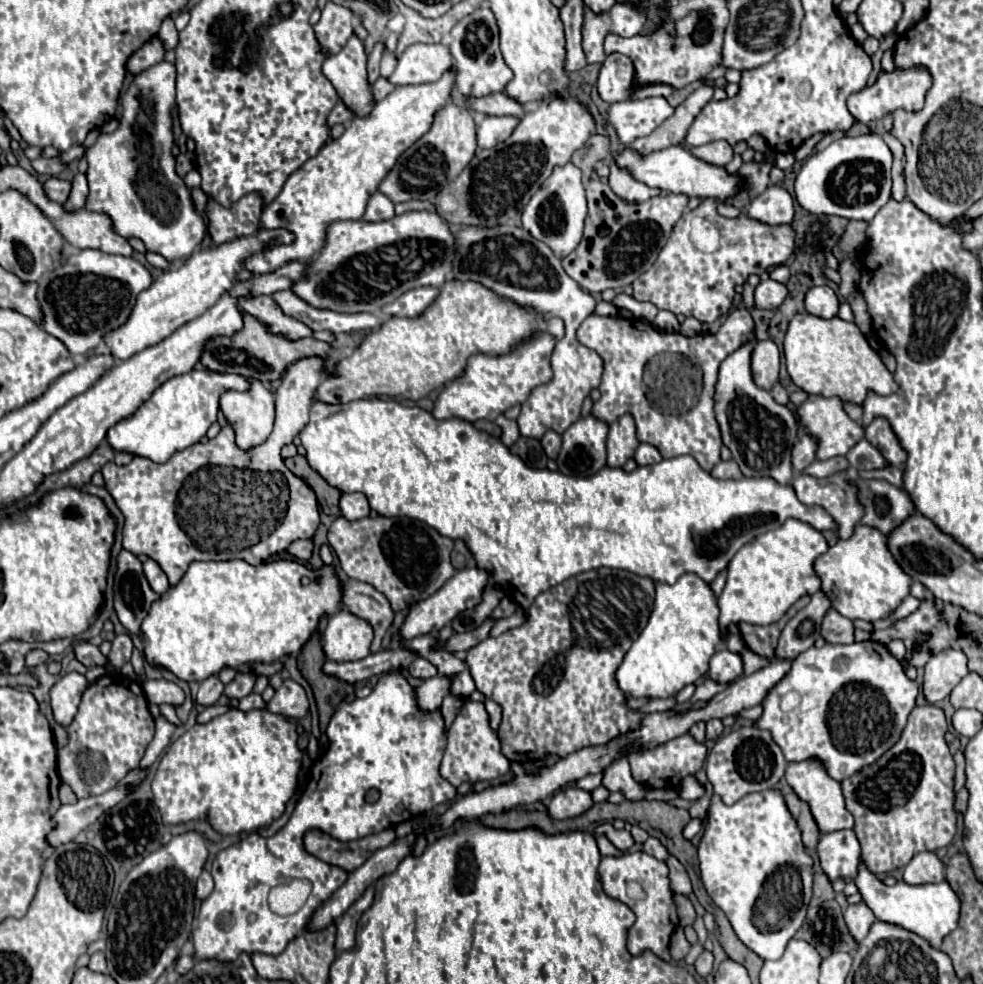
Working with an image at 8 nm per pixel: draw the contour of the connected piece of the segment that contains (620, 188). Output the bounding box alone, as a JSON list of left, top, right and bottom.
[608,164,660,202]

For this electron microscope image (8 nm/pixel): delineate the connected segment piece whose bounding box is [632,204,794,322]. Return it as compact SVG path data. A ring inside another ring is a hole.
M706 204L686 212L660 250L656 262L648 272L634 280L634 298L638 302L652 302L660 310L694 316L700 322L714 322L726 314L734 300L734 286L744 284L750 274L764 274L774 266L784 264L794 252L792 226L768 226L746 212L736 218L714 216L704 212Z

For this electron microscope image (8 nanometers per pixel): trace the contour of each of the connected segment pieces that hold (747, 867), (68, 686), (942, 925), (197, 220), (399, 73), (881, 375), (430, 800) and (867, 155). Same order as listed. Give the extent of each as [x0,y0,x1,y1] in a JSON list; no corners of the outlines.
[[698,790,813,960],[50,672,90,726],[856,864,960,948],[86,62,206,262],[388,44,454,86],[784,312,898,406],[194,672,456,962],[794,134,892,222]]

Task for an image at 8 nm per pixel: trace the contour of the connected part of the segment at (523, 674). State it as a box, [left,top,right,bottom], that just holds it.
[466,568,654,764]

